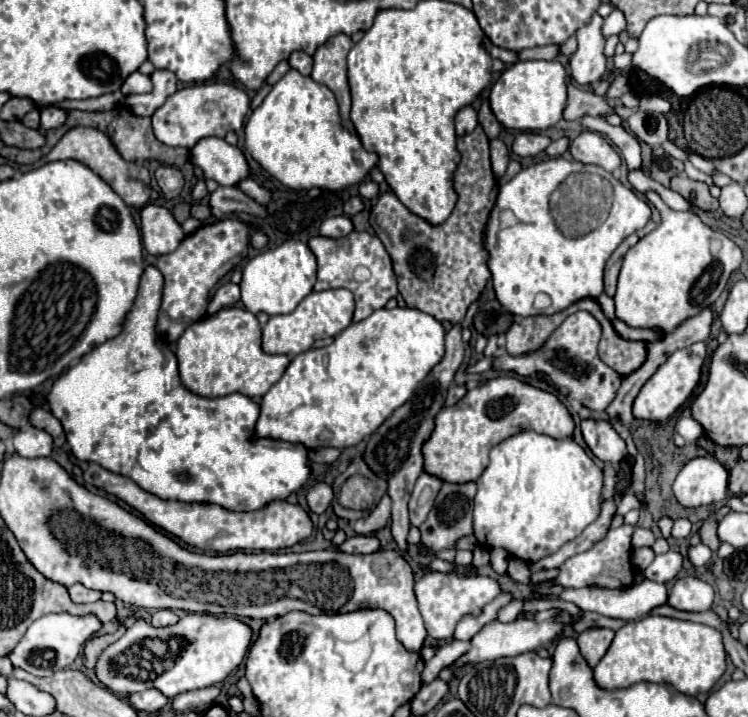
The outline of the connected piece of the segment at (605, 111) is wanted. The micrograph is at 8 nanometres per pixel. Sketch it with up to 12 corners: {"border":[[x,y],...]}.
{"border":[[569,87],[563,119],[577,121],[587,113],[621,125],[605,97]]}

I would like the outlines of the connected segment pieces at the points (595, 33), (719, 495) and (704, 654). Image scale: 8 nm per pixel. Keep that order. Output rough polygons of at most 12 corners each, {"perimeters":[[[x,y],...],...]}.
{"perimeters":[[[595,13],[577,31],[569,59],[579,85],[599,83],[607,73],[603,19]],[[711,455],[683,465],[673,483],[681,505],[729,497],[727,469]],[[661,615],[615,633],[595,681],[709,693],[725,671],[719,629]]]}

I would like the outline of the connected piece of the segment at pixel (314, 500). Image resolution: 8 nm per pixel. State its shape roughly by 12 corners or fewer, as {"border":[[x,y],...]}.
{"border":[[317,483],[307,493],[313,513],[323,513],[333,499],[327,483]]}

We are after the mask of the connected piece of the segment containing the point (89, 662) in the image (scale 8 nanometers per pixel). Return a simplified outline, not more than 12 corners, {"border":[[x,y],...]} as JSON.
{"border":[[115,633],[95,635],[83,647],[83,661],[93,669],[99,653],[123,635]]}

